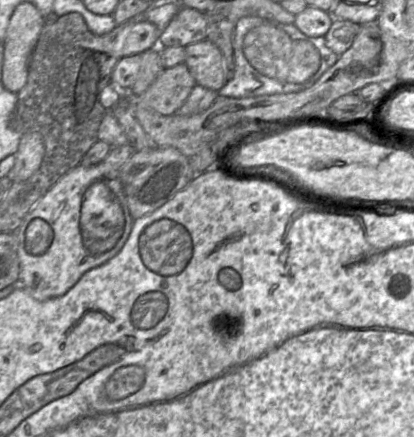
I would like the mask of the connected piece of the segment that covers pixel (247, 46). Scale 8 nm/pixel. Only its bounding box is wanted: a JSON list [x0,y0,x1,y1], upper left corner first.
[217,16,340,98]

